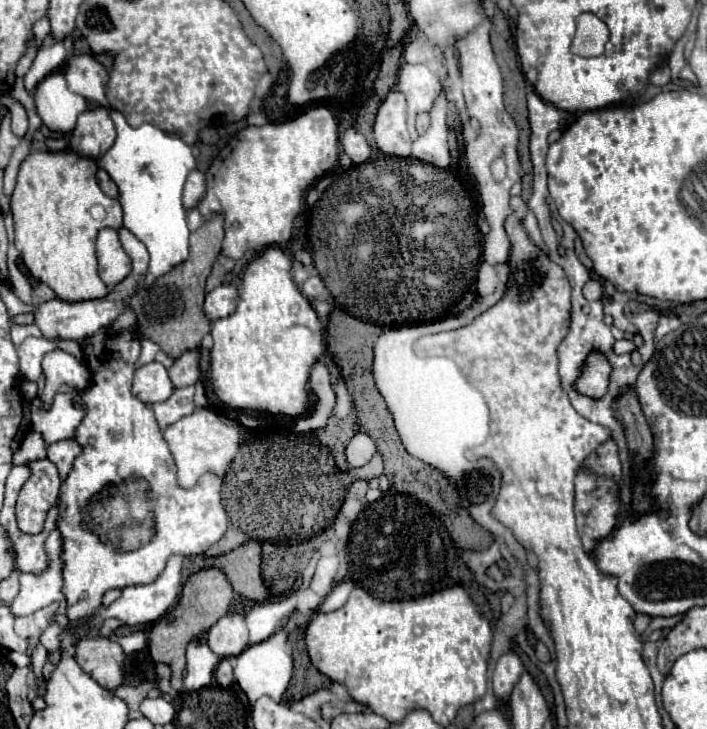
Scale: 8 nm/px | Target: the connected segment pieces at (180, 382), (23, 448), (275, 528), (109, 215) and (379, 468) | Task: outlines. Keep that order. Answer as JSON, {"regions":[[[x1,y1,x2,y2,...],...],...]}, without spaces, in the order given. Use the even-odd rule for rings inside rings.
{"regions":[[[186,350,178,360,174,360,174,366,168,370,170,380,176,388,184,388,190,384,196,384,200,378,200,366,198,366,198,350]],[[29,432,20,444,20,448,14,452,12,464,26,464,28,462,46,458,48,444,44,442,44,436,40,432]],[[284,432,266,436,260,440,246,440,238,454,234,456,222,488,224,508,232,526,236,526,248,540,272,542,272,544,302,544,312,536,326,530,334,520,338,510,342,508,346,496,346,486,342,472,336,468,334,456,312,432,296,434]],[[34,150,20,164,18,182,12,192,10,211,16,230,16,248,20,251,22,260,34,278,44,282,56,292,60,300,94,300,108,296,110,290,104,286,96,272,96,236,100,228,122,228,122,208,118,200,108,198,96,180,96,162,70,152,48,152],[92,212,106,212,102,220,96,220]],[[378,452,372,456,372,460,368,464,356,468,356,478,366,480,366,482,370,482,372,478,378,478,382,474,384,474,384,462,382,462,382,456]]]}

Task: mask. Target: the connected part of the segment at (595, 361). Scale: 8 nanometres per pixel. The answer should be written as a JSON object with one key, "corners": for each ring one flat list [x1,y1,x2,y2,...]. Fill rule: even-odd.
{"corners":[[592,350,582,364,582,372,574,382,574,390,582,396,600,400,608,392,612,370,614,370,612,362,602,352]]}

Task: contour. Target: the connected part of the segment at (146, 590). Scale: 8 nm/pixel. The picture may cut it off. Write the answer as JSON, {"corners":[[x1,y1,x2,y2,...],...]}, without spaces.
{"corners":[[172,556,164,568,164,572,160,574,160,578,152,584,146,586,132,586,132,588,124,588,122,596,112,602,108,608,100,606,98,614,102,618,116,618,128,626,138,626,138,624,150,624,156,622,160,616,164,616,178,600,178,596,182,594,182,556]]}

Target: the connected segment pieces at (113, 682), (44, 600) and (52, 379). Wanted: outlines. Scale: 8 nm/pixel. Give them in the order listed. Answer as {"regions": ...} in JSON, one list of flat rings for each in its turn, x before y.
{"regions":[[[82,638,76,646,76,662,102,688,116,690,124,684,126,654,108,638]],[[52,530,50,532,50,538,46,540,46,544,44,544,44,548,46,548,46,556,48,556,48,560,50,560,50,564,48,564,48,568,46,568,46,572,42,572,42,574,20,574,18,576,18,580,20,580,20,592,18,592,18,596,14,598,14,602,12,602,12,606,10,606,10,610,12,610,12,614,15,616,15,632,16,632,16,618,26,618,26,616,34,616,36,612,40,612,40,610,46,610,44,614,46,616,50,616,50,620,46,618,46,626,44,626,44,630,50,625,50,622,53,621,53,616,57,612,59,607,59,602,62,602,62,598,64,598,64,594,62,594,62,576,60,576,60,568,62,568,62,562,60,562,60,532,58,530]],[[52,350,42,360,44,376,46,376,46,388,42,392,44,406,50,406,52,396,58,392,62,384,68,384,72,388,84,390,88,384,88,368,80,364,72,354,66,354,64,350]]]}

